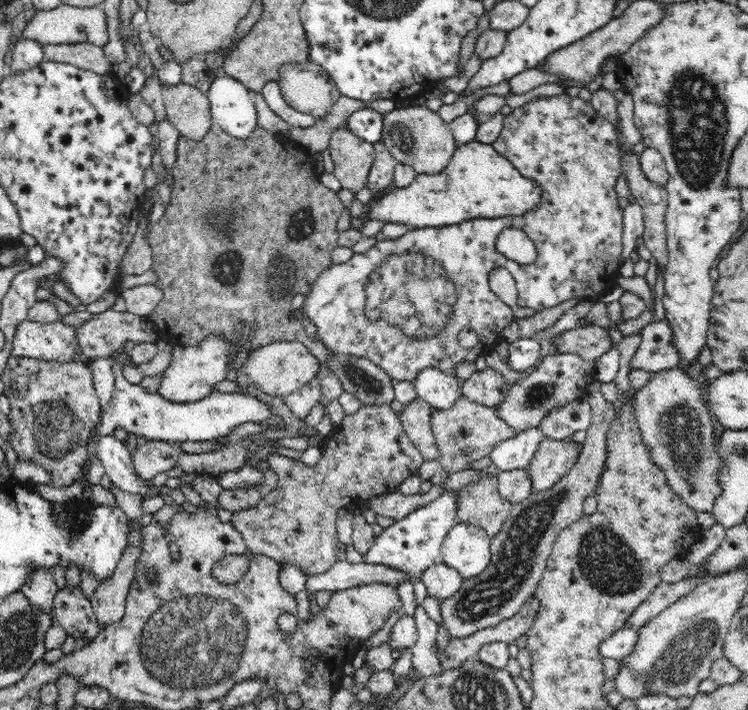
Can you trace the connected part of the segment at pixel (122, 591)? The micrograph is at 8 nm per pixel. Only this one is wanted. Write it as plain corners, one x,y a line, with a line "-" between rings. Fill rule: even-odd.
134,526
132,528
128,550
124,552
124,556
118,562
112,576
100,582
100,586
96,588
96,592
90,600
92,608
94,608
94,614
98,616
100,624
110,626
114,622
120,622
120,618
126,612
128,588
134,580
136,562
138,562
140,550
142,550
142,528
144,526

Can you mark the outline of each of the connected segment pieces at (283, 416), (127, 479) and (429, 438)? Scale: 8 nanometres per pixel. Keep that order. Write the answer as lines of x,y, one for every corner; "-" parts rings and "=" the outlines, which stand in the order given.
222,380
214,386
218,392
222,394
244,394
244,396
252,396
252,398
258,398
260,402
264,402
266,406
270,406
278,418
288,426
288,430
276,430
276,432
268,432
268,438
270,440
280,440
280,438
296,438
296,432
304,426
304,420
296,418
292,412
288,412
288,406
284,404
284,398
282,396
268,396
264,392
260,392
254,384
250,384
248,388
240,388
236,382
232,380
=
102,436
98,440
98,460
104,464
106,476
110,478
112,486
116,486
118,490
138,494
142,498
146,498
148,492
152,492
152,490
166,492
164,486
152,488
150,480
138,478
138,474
134,470
134,458
130,456
128,446
124,446
114,436
=
416,398
412,404
406,404
400,412
400,420
404,424
406,434
412,438
416,450
426,462
440,460
440,448
432,430
432,412
434,408
420,398

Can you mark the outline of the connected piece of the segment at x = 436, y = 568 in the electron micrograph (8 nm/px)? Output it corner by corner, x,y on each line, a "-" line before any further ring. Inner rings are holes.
440,562
440,564
434,564
424,570
422,582
428,588
428,596
442,602
442,600
452,598
462,588
464,576
458,570
450,568
448,564

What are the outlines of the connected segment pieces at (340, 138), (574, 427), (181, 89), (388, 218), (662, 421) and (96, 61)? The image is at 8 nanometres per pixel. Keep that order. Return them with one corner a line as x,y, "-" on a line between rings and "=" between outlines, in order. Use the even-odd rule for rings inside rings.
348,126
338,128
328,146
334,160
334,176
352,192
360,192
368,186
368,176
376,158
374,144
358,138
=
578,400
548,412
542,418
540,430
544,432
546,438
566,440
572,438
576,432
586,432
590,424
592,424
592,408
586,400
=
176,84
162,86
162,98
166,106
166,120
186,138
200,142
214,126
208,94
202,94
194,86
=
470,142
464,146
458,146
450,164
440,174
418,174
416,180
406,188
390,188
388,192
380,194
380,198
372,200
368,206
368,220
378,220
384,224
404,224
410,230
416,228
440,228
440,226
454,226
468,220
494,220
504,216
524,216
526,212
540,208
542,202
542,190
536,182
524,178
518,174
514,164
500,156
500,152
492,144
482,142
=
672,366
670,370
662,372
652,372
650,380
646,386
636,390
634,396
634,412
636,420
640,424
640,434
644,444
652,452
652,462
664,472
668,488
690,508
696,512
712,512
714,510
714,498
722,494
718,472
722,470
722,460
716,456
716,446
714,446
714,424
710,416
710,408
706,408
702,394
700,394
700,384
686,374
686,368
682,366
=
90,42
80,44
48,44
44,46
44,62
72,64
82,70
96,72
100,76
110,74
110,60
100,46

